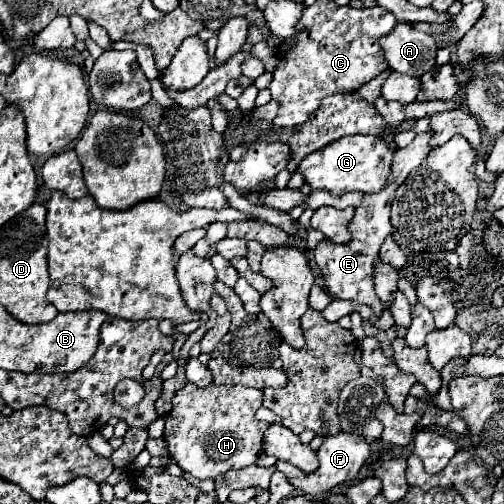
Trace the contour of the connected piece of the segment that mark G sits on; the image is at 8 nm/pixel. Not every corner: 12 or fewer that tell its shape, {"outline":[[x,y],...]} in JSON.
{"outline":[[343,136],[301,160],[311,188],[375,194],[393,150],[383,136]]}

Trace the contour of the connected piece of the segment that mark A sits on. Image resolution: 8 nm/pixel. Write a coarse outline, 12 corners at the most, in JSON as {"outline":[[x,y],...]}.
{"outline":[[395,24],[381,48],[397,72],[435,68],[437,44],[411,24]]}

